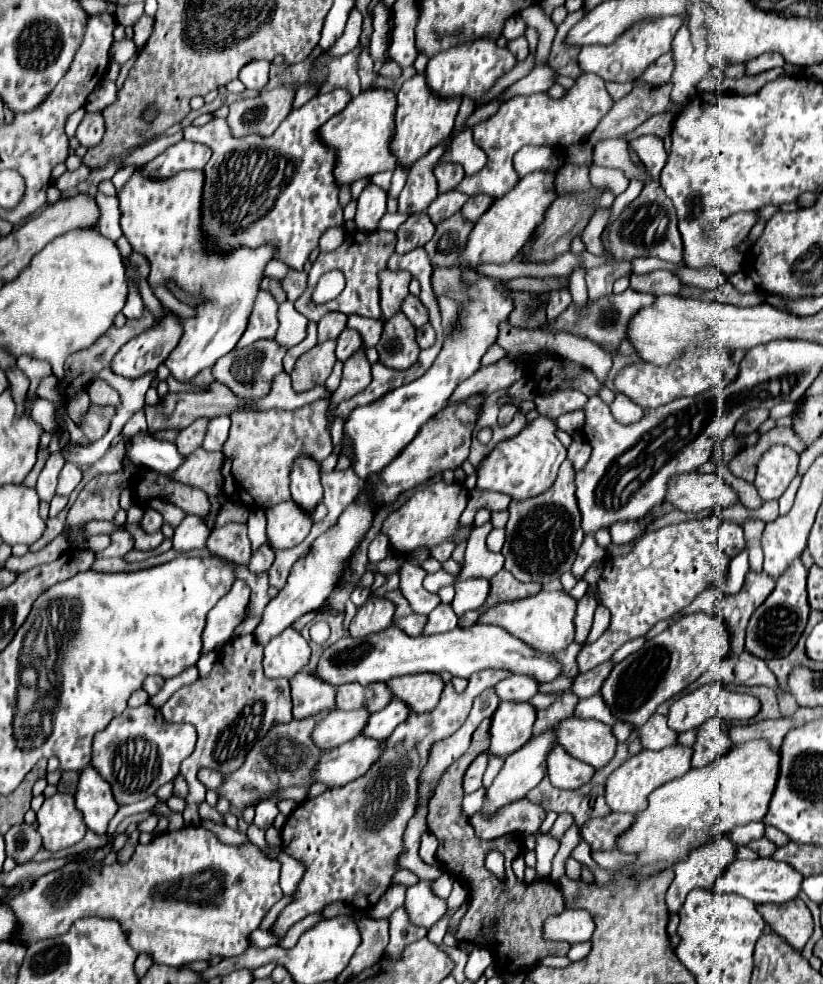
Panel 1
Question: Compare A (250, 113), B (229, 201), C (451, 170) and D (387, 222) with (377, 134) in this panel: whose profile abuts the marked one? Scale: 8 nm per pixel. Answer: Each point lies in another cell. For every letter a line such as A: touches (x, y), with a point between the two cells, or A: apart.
A: apart
B: touches (329, 145)
C: apart
D: apart

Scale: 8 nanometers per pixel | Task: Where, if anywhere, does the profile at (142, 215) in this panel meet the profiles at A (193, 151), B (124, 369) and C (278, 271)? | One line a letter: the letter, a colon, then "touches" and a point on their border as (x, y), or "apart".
A: touches (169, 177)
B: touches (179, 341)
C: touches (264, 268)

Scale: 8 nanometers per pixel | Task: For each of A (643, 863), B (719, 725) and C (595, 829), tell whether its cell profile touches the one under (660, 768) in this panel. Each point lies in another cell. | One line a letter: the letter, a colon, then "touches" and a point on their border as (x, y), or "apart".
A: touches (658, 787)
B: touches (691, 757)
C: touches (623, 812)

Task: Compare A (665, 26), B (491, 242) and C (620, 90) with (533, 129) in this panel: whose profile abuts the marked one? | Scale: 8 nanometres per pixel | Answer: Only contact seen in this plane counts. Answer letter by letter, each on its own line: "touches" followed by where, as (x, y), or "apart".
A: touches (596, 75)
B: touches (509, 191)
C: touches (608, 93)

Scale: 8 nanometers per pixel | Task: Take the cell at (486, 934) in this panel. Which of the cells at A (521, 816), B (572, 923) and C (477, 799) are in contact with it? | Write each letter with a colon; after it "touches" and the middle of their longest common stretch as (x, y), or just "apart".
A: touches (490, 839)
B: touches (544, 931)
C: touches (460, 809)

